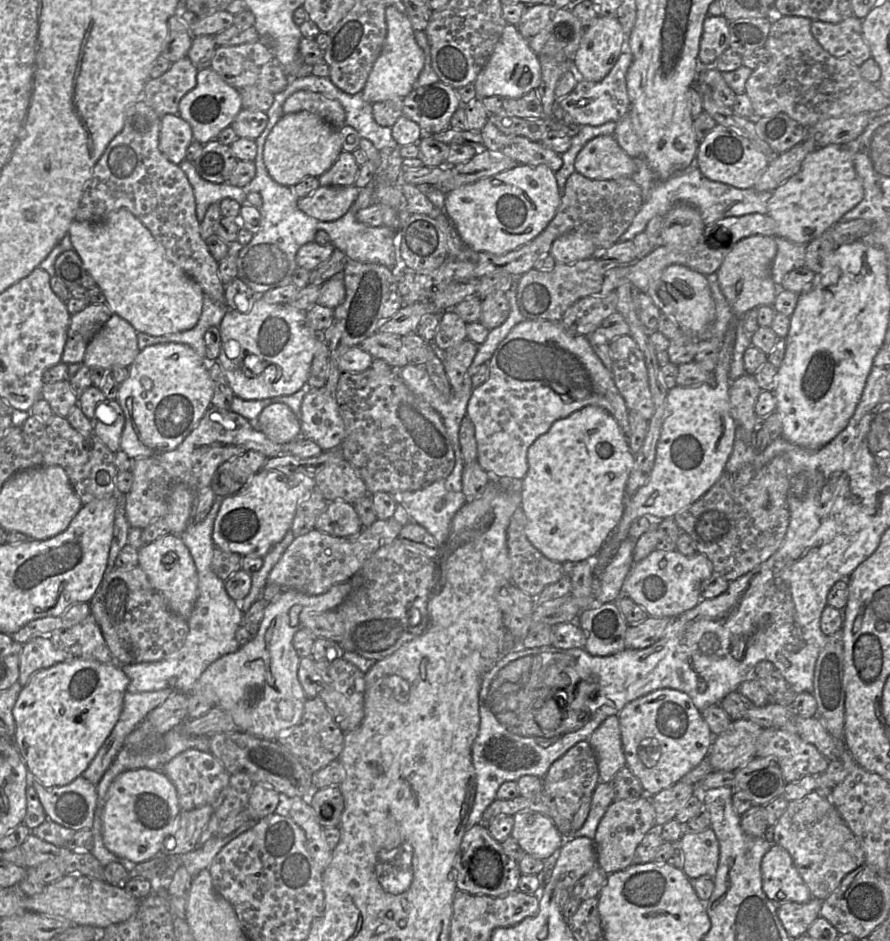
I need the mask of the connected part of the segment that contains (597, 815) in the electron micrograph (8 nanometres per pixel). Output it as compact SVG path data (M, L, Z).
M599 782L592 794L590 811L584 825L573 832L571 837L587 837L593 840L600 820L614 801L611 784Z

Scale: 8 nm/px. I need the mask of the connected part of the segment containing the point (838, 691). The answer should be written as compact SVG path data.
M842 628L827 637L828 640L820 651L815 665L813 696L817 703L817 717L822 725L834 738L844 740L845 687Z

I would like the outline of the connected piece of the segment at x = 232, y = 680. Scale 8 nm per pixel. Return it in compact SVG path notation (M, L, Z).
M349 580L332 586L327 592L320 595L307 595L295 590L283 589L276 599L266 604L257 635L237 651L226 654L211 663L191 690L185 693L202 693L214 706L219 706L229 712L240 729L237 732L276 740L282 731L295 726L300 721L307 700L298 679L300 657L293 647L293 636L304 627L305 620L311 614L335 610L350 591L351 583Z

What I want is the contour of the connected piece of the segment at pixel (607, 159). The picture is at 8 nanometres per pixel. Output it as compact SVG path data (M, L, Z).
M613 135L593 138L580 150L574 162L575 171L592 180L631 177L637 170L636 161L619 146Z

